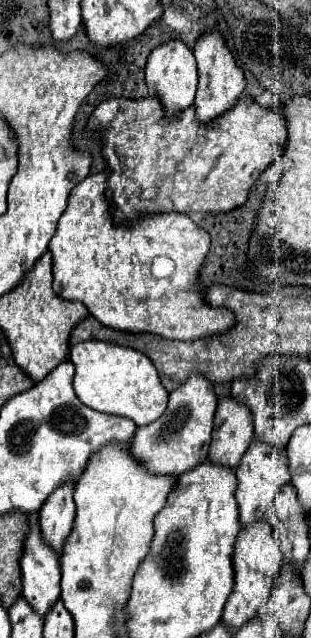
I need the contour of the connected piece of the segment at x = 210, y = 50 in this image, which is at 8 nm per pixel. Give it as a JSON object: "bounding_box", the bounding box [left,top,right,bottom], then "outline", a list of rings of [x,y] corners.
{"bounding_box":[195,32,245,124],"outline":[[[209,32],[199,38],[195,44],[195,60],[199,70],[199,86],[195,96],[195,114],[199,124],[207,124],[219,116],[223,116],[227,110],[231,110],[235,104],[239,104],[243,92],[245,92],[245,76],[241,68],[237,66],[231,50],[225,46],[225,40],[219,32]]]}

